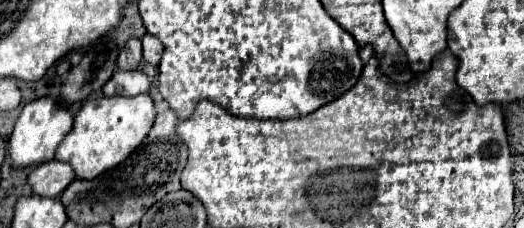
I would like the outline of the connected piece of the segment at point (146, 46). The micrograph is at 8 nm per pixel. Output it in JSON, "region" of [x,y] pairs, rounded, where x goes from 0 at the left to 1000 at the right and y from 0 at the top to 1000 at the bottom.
{"region":[[[277,149],[273,158],[273,263],[300,289],[307,272],[307,246],[311,246],[311,193],[303,184],[303,167]]]}

